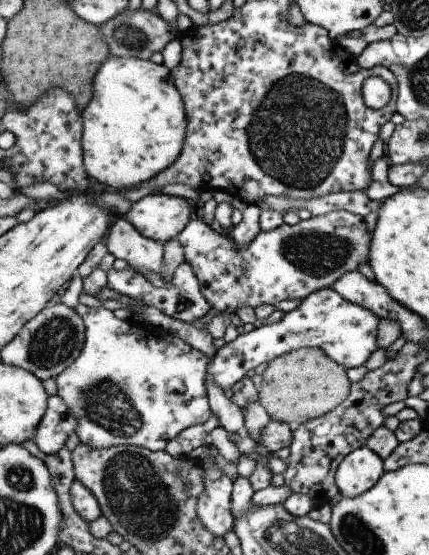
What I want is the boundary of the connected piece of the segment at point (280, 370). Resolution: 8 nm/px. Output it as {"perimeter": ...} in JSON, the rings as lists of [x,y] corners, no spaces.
{"perimeter":[[[300,348],[269,364],[263,374],[261,403],[273,420],[291,425],[297,432],[308,422],[335,412],[349,399],[354,383],[347,370],[323,349]]]}

